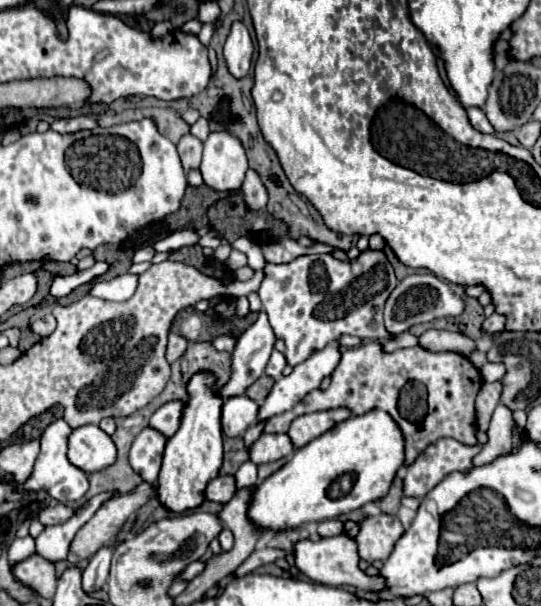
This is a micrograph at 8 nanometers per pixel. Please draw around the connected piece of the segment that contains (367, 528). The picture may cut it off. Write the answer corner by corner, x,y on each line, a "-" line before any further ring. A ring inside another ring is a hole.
379,513
375,517
365,517
359,523
359,535
357,535
357,549
359,557
373,563
373,561
385,561
395,543
403,537
405,527
399,521
397,515

